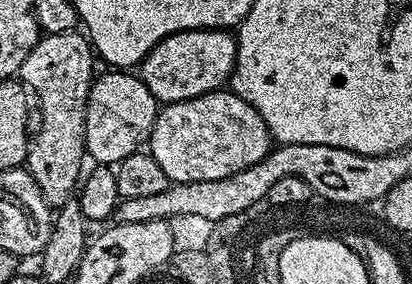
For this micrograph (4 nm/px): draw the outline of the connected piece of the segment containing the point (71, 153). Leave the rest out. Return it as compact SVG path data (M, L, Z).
M70 30L60 34L43 34L39 43L33 48L33 52L25 56L25 64L21 64L19 69L18 77L33 95L34 101L35 98L39 101L39 131L36 134L34 131L30 139L25 168L33 176L37 188L41 188L41 192L53 208L61 207L72 199L80 185L81 175L84 173L85 112L93 81L91 58L93 59L93 47L86 33Z

